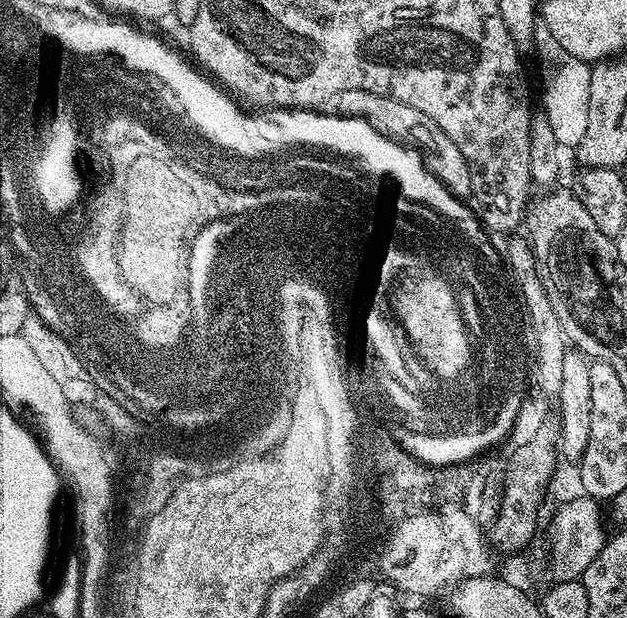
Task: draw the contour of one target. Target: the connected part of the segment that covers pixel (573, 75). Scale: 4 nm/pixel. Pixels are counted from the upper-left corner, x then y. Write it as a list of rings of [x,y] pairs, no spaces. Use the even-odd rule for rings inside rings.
[[[541,22],[535,26],[533,48],[539,51],[539,64],[544,68],[542,115],[547,124],[553,126],[553,138],[557,138],[561,146],[579,144],[585,135],[585,122],[589,118],[589,78],[592,65],[566,52],[561,42],[553,38],[549,26]]]

